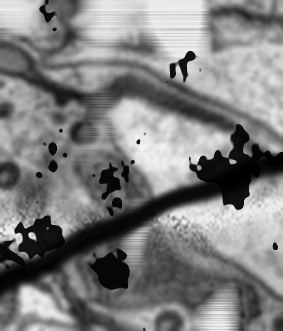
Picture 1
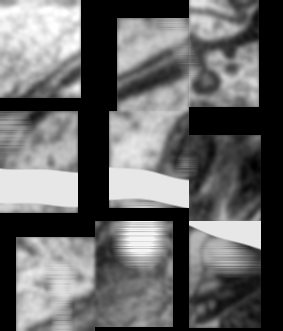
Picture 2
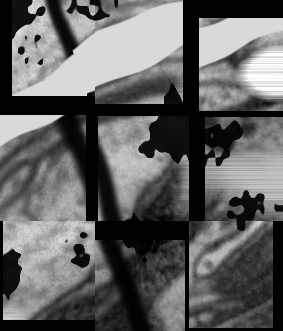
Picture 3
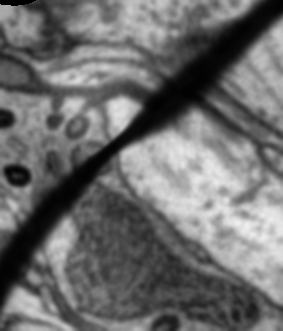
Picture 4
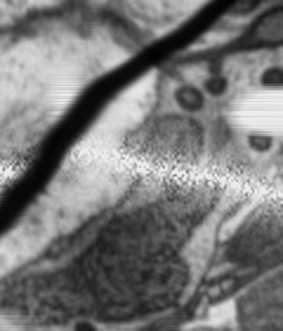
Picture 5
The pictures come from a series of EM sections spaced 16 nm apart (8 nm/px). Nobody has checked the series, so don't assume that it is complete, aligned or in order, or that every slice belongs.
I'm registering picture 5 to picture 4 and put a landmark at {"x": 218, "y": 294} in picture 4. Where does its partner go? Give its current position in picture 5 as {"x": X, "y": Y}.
{"x": 39, "y": 293}

